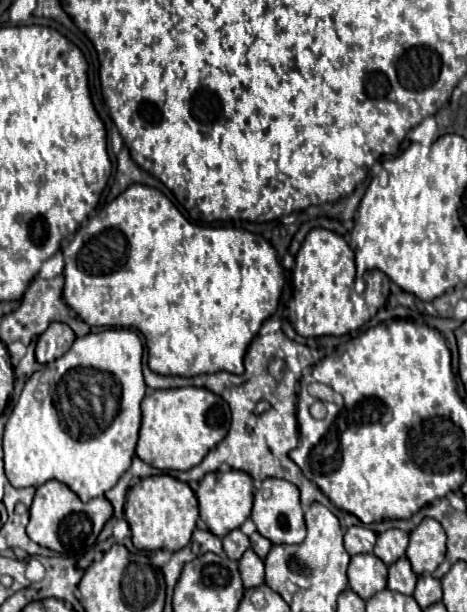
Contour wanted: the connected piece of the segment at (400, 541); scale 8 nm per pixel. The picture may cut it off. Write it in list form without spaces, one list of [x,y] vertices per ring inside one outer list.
[[[388,529],[378,535],[374,555],[380,557],[386,565],[392,565],[400,557],[404,557],[408,547],[408,533],[402,529]]]

